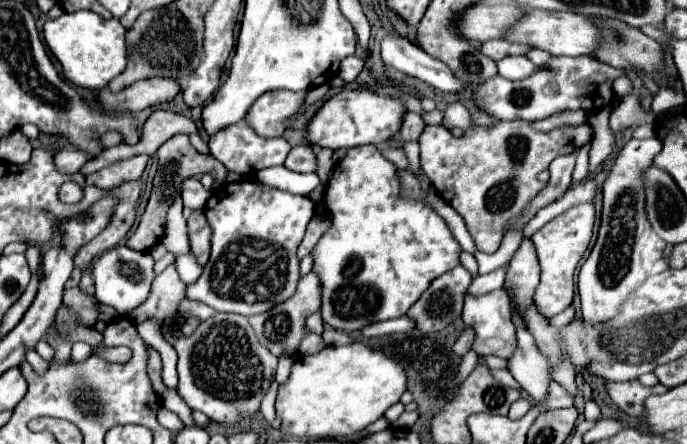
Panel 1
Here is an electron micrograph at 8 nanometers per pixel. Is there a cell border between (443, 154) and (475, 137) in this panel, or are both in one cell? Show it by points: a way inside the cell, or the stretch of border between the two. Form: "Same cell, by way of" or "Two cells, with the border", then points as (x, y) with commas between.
Same cell, by way of (459, 143)

